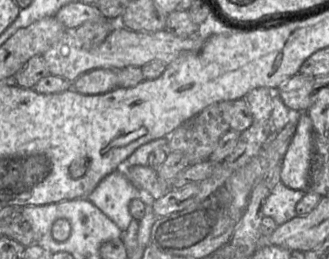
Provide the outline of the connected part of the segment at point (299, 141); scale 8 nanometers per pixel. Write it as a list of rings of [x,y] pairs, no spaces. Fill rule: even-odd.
[[[307,112],[297,114],[296,132],[281,163],[281,182],[295,190],[307,190],[313,156],[313,124]]]

